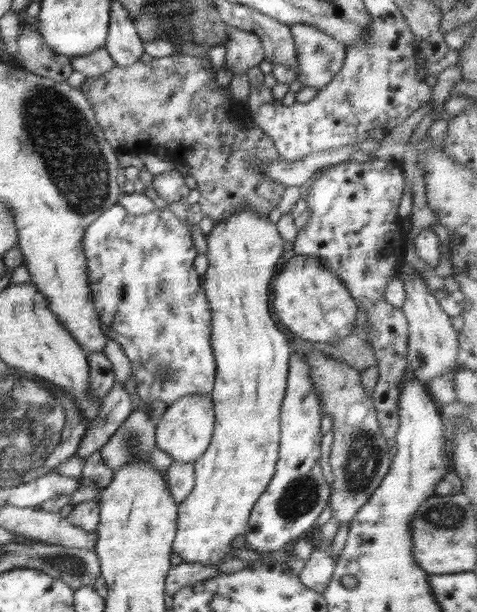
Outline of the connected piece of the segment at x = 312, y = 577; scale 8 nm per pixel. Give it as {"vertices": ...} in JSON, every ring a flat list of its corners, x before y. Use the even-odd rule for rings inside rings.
{"vertices":[[316,547,310,559,304,564,304,569,298,573,301,583,308,588,323,594,331,582,336,563,330,551,323,551]]}

